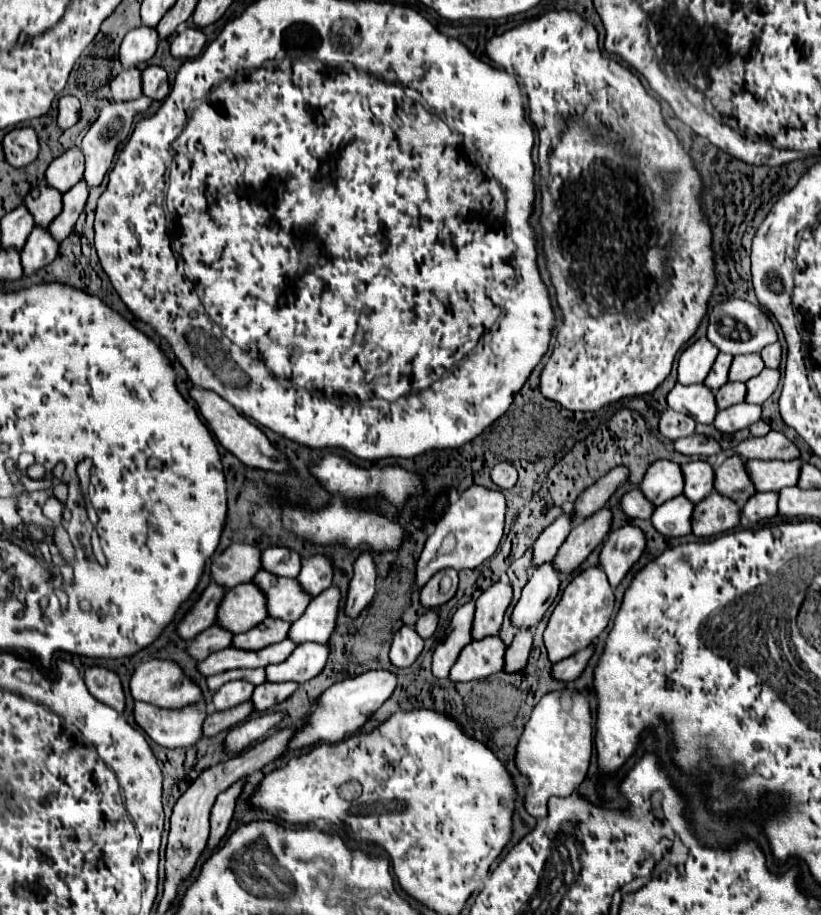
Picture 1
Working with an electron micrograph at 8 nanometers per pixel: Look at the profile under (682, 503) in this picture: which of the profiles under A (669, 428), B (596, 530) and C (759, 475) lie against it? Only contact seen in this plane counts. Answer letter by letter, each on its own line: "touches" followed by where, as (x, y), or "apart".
A: apart
B: apart
C: apart

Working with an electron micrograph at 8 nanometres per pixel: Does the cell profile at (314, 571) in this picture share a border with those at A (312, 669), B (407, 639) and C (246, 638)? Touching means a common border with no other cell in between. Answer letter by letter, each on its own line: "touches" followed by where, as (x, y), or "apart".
A: apart
B: apart
C: apart

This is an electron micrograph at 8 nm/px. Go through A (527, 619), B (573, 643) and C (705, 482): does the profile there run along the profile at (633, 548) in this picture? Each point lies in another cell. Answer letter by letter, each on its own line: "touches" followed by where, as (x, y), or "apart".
A: apart
B: touches (606, 576)
C: apart

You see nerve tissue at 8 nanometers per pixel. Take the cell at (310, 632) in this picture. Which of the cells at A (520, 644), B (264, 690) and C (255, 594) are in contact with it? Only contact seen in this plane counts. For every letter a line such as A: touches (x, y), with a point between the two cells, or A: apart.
A: apart
B: apart
C: apart

